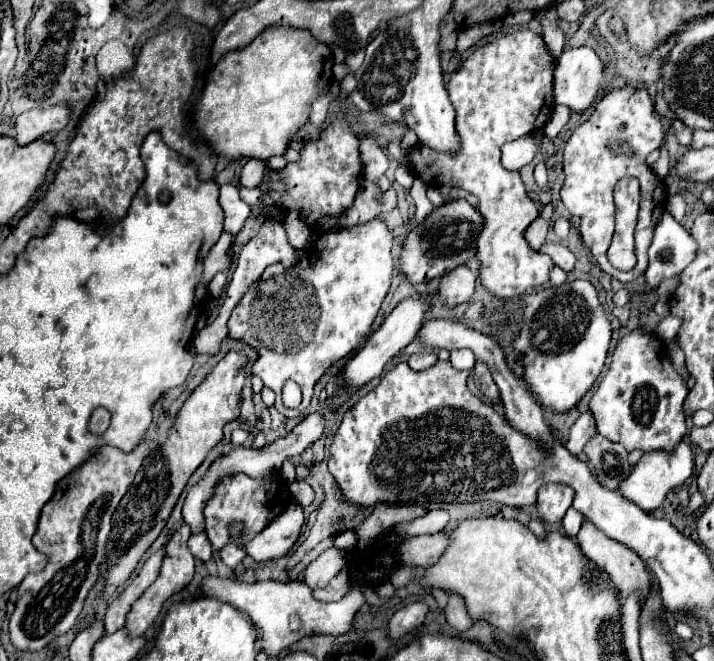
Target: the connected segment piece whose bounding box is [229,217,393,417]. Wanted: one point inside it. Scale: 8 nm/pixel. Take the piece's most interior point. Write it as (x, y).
(321, 310)

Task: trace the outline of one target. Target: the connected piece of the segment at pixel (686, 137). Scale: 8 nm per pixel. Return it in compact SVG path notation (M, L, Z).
M679 119L673 121L673 129L675 129L675 135L677 135L677 141L681 145L689 145L691 143L691 129L687 125L683 125Z

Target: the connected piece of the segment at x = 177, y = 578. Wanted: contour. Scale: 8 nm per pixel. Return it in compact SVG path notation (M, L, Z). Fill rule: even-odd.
M181 525L179 529L173 531L173 535L169 537L167 545L165 545L165 559L163 559L163 565L161 565L161 571L159 571L159 577L147 587L147 591L133 603L131 611L127 613L127 621L125 621L125 629L127 629L127 635L129 637L141 637L147 627L157 619L157 615L161 613L161 607L163 603L177 591L181 591L193 577L195 573L195 559L187 547L187 539L189 539L191 531L187 525Z

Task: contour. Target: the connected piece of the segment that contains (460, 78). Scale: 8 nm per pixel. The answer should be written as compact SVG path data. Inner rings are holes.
M513 31L491 43L479 45L457 69L449 75L447 93L451 105L455 107L455 129L459 133L459 149L455 153L439 153L435 149L427 149L427 145L417 143L407 153L409 169L423 179L425 183L433 181L439 187L459 187L469 189L479 199L479 211L485 217L485 227L477 241L477 259L481 261L479 277L483 287L501 301L511 301L527 295L531 289L537 289L549 283L549 273L553 269L553 261L549 255L543 255L529 247L523 233L525 229L539 217L535 203L527 197L523 181L519 173L505 171L501 165L501 147L507 141L515 141L537 127L543 127L553 111L553 69L555 59L545 49L541 35L533 31Z

